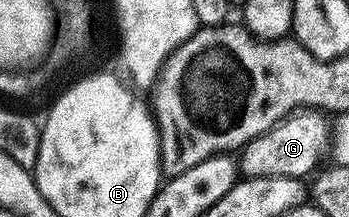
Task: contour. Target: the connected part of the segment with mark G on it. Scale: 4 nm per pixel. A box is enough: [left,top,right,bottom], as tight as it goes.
[239,110,331,177]

